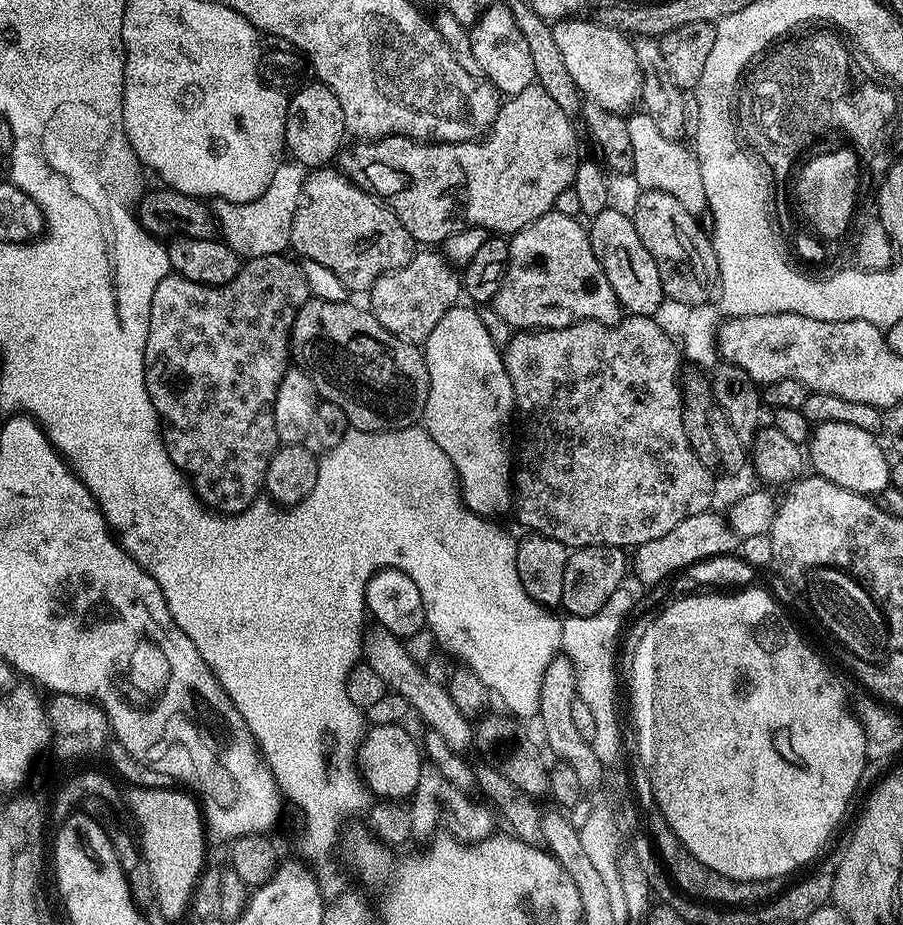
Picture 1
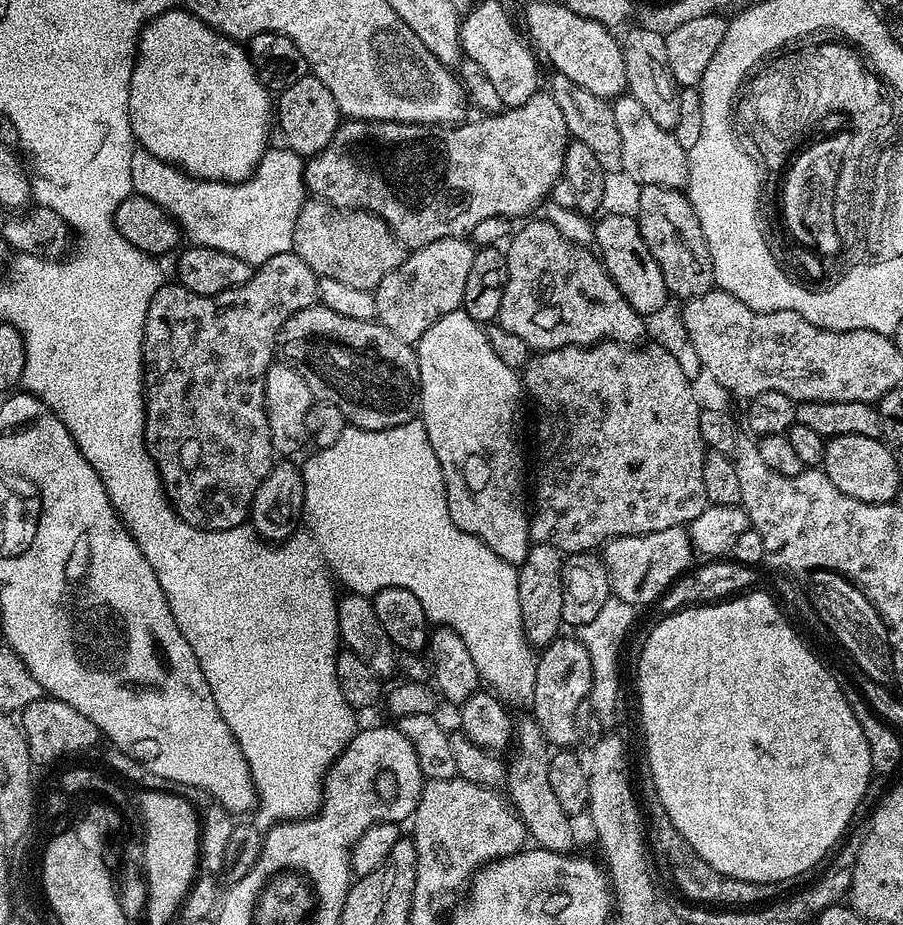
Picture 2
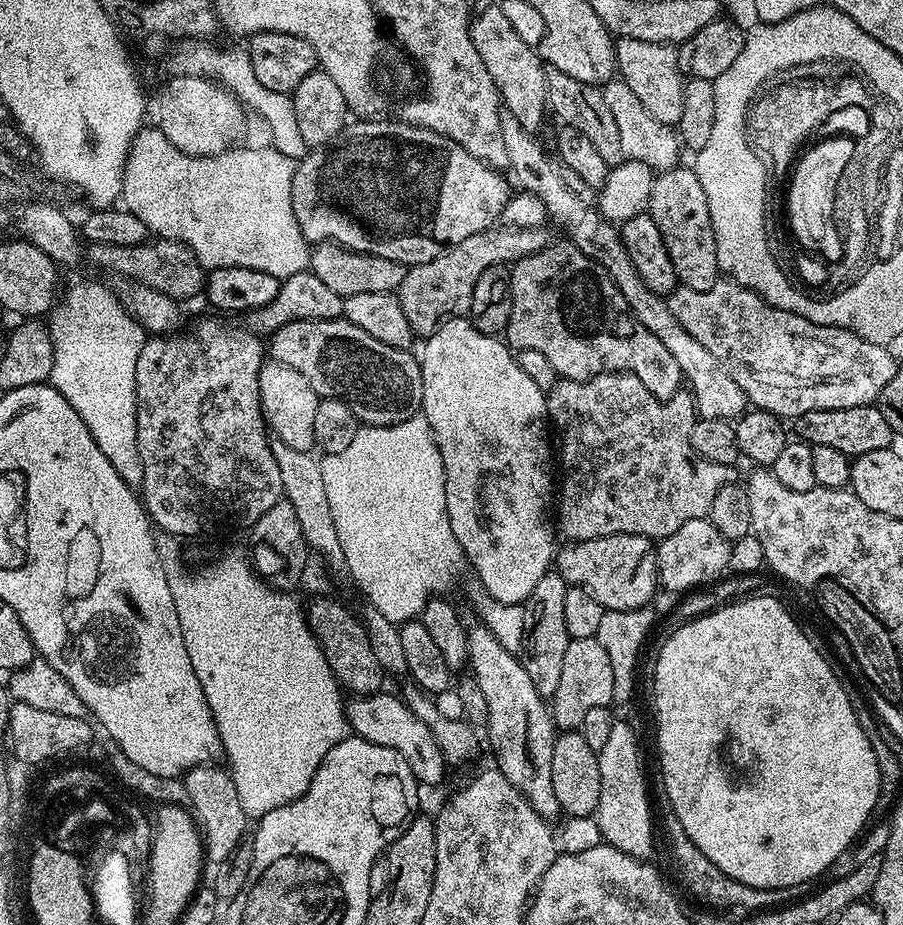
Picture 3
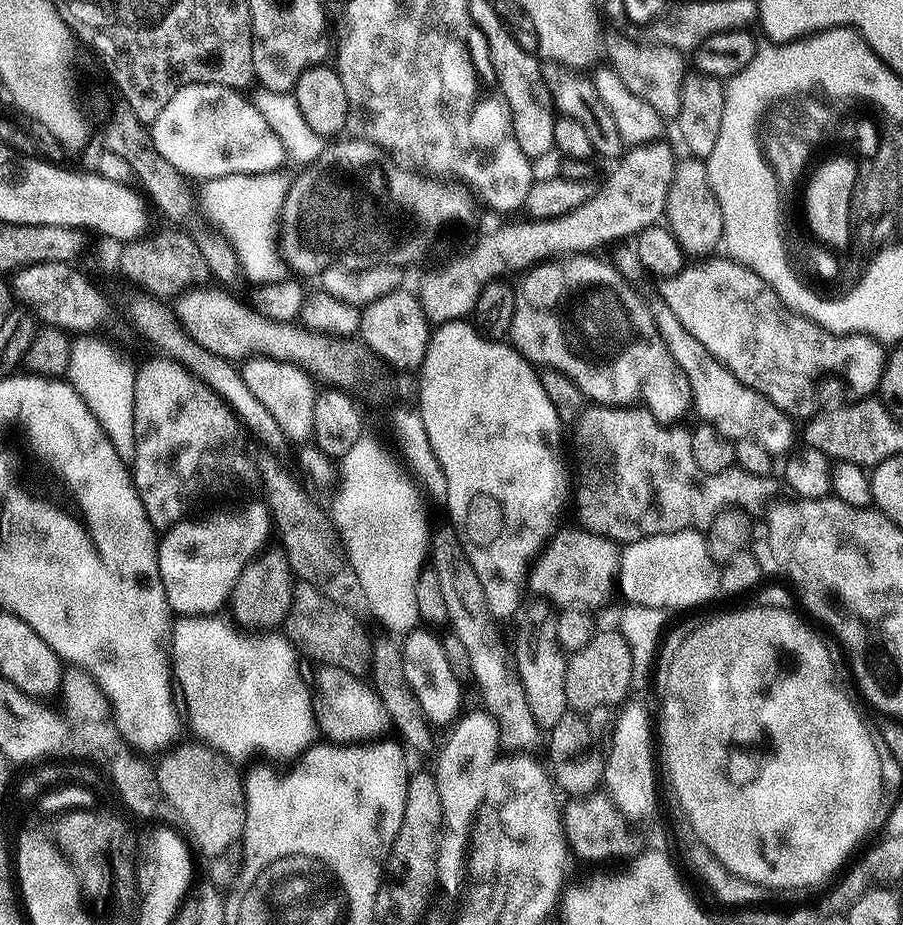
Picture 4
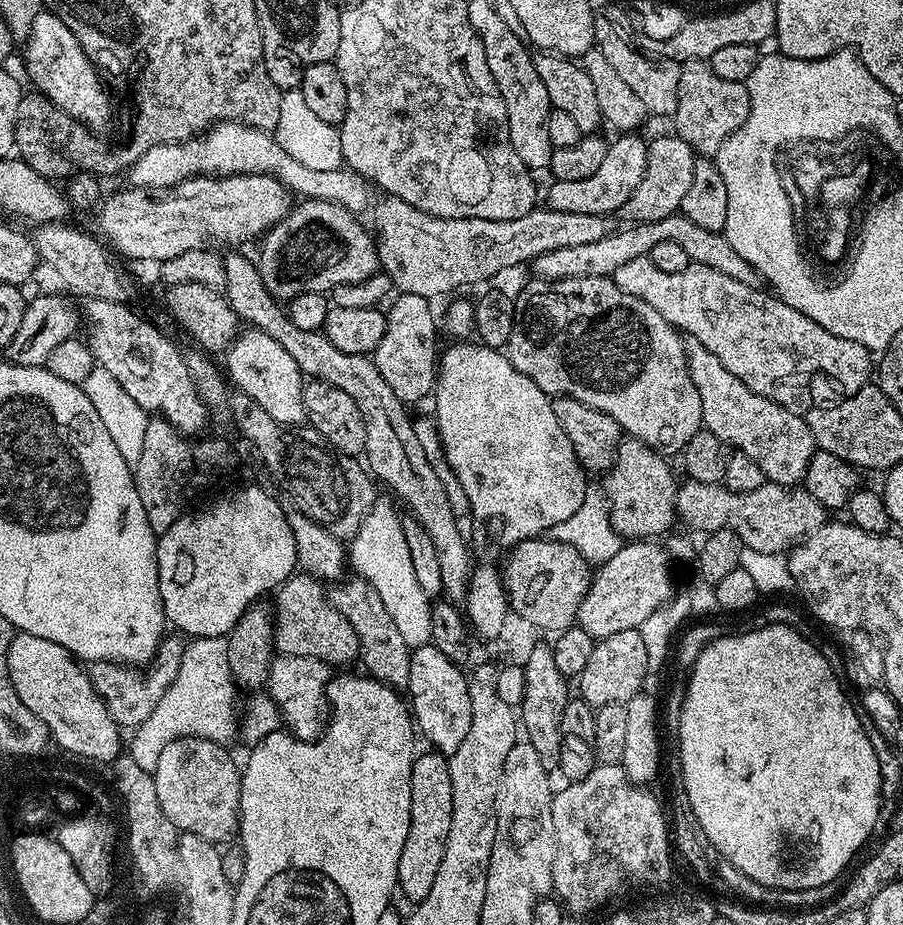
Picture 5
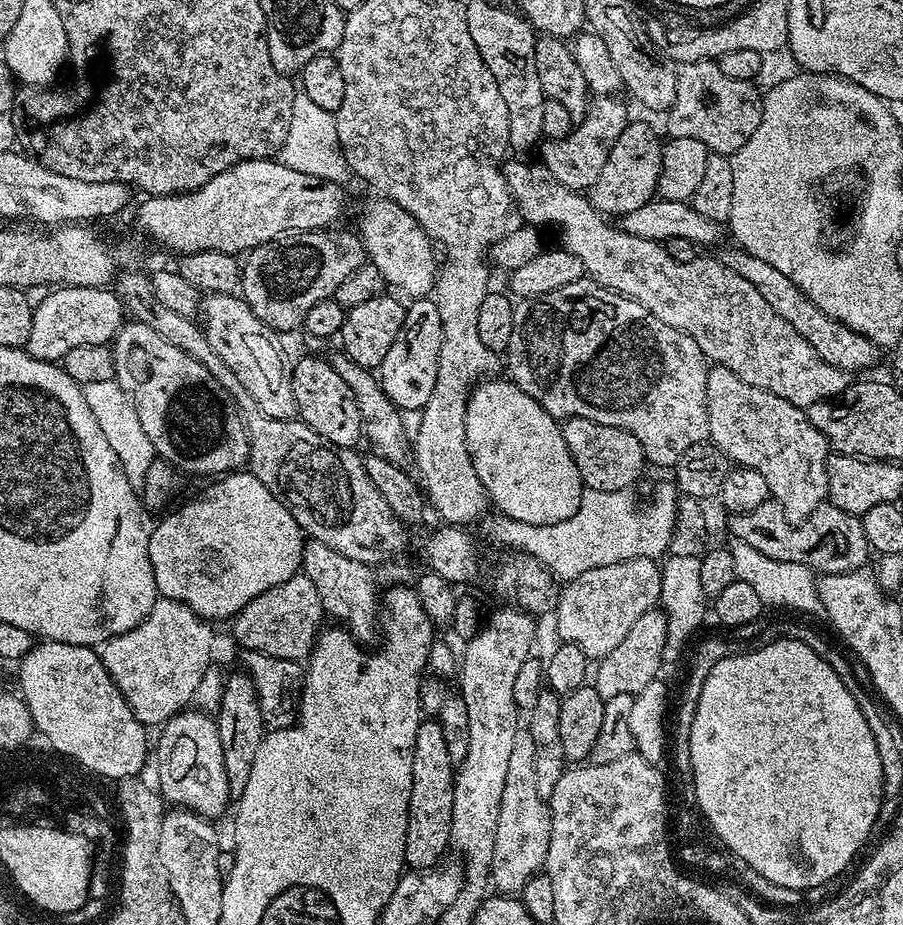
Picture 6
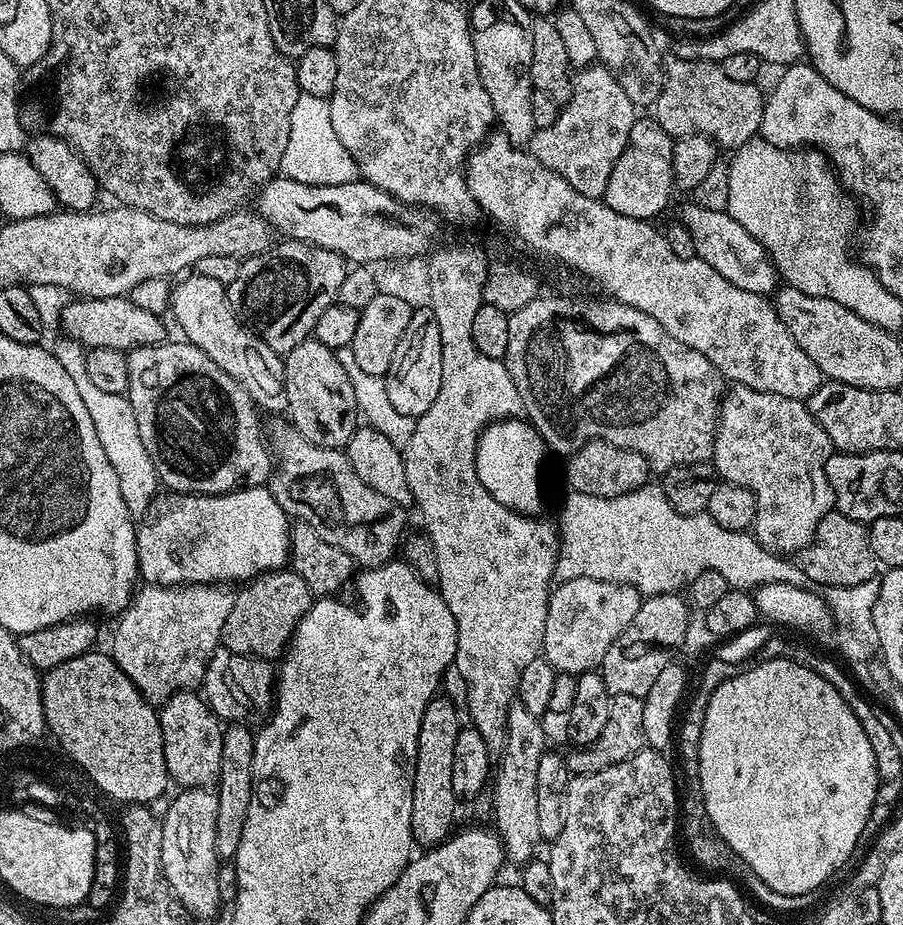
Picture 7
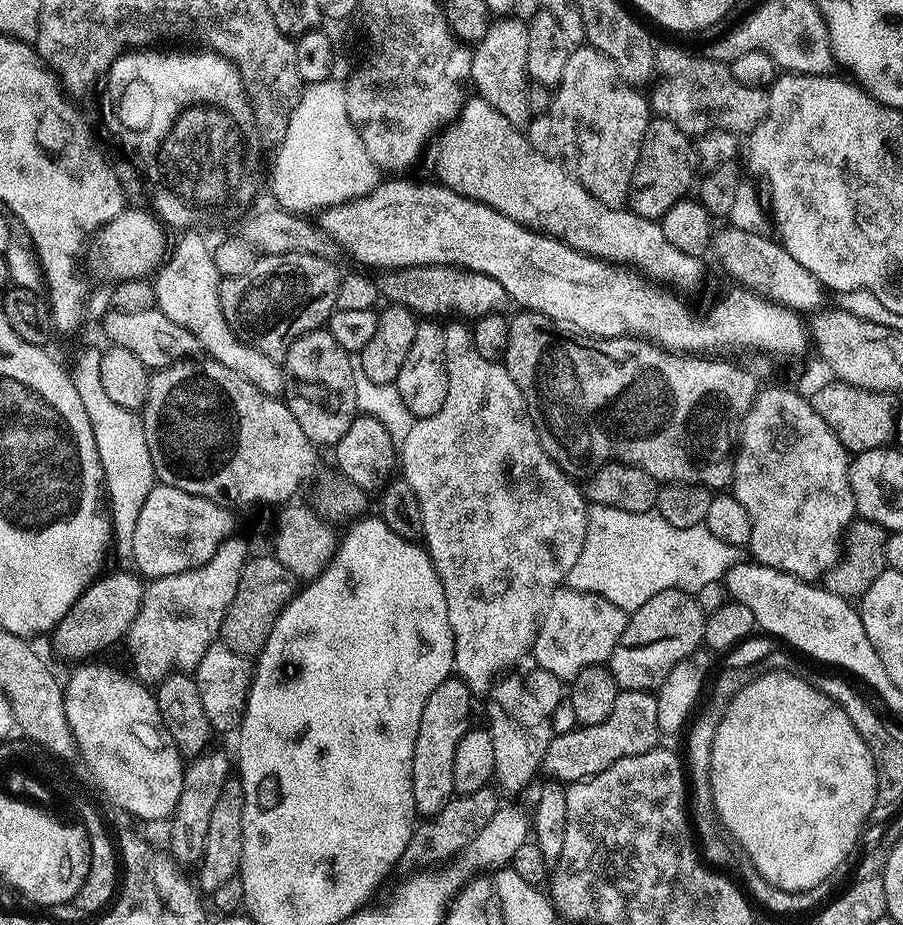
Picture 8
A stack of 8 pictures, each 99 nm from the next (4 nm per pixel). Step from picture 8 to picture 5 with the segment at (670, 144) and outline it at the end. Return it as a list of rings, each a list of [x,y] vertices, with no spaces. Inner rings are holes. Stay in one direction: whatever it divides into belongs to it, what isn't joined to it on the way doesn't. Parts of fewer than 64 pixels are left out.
[[[620,134],[609,143],[606,159],[598,166],[598,174],[578,178],[578,182],[552,180],[548,188],[547,207],[566,214],[594,214],[607,217],[618,208],[623,209],[634,194],[648,161],[648,140],[640,134]]]

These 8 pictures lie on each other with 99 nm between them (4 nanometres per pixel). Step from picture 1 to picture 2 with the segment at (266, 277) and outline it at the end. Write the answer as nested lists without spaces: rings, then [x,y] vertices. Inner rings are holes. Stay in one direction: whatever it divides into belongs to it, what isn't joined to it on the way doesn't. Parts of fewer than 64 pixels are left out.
[[[295,251],[275,254],[264,264],[259,265],[258,270],[253,271],[252,276],[237,288],[222,290],[222,294],[207,296],[206,294],[194,294],[186,285],[179,282],[165,282],[159,290],[150,298],[150,310],[146,314],[146,326],[144,327],[144,387],[146,389],[146,425],[144,437],[148,450],[152,454],[152,460],[160,471],[160,477],[164,482],[164,491],[172,502],[176,513],[184,520],[195,524],[197,528],[209,528],[210,530],[226,530],[236,528],[239,524],[249,519],[252,499],[258,490],[260,483],[268,477],[272,469],[274,457],[274,445],[270,438],[270,422],[264,405],[264,379],[278,356],[278,341],[281,339],[286,322],[298,314],[298,310],[306,310],[311,304],[317,303],[320,296],[320,282],[314,270],[306,266],[306,262]]]

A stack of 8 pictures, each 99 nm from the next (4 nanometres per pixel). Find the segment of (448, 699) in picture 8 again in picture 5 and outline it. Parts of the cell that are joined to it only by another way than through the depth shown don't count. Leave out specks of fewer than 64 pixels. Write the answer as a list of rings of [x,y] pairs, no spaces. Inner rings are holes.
[[[435,750],[421,751],[414,763],[410,774],[410,830],[406,838],[406,846],[402,846],[402,858],[398,858],[398,874],[396,882],[399,891],[411,902],[419,902],[430,894],[430,886],[434,886],[434,874],[438,874],[444,847],[450,836],[450,822],[452,821],[452,807],[454,794],[450,786],[450,770],[448,756]]]

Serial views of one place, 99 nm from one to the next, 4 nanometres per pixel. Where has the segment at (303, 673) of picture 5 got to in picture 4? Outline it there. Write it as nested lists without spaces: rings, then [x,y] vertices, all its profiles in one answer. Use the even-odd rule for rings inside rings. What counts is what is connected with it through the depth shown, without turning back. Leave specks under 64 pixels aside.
[[[338,666],[321,667],[317,672],[320,673],[316,676],[316,684],[314,680],[316,722],[329,741],[345,745],[376,742],[387,737],[384,735],[390,732],[390,721],[386,706],[382,706],[382,698],[378,698],[371,683],[346,670],[338,670]]]

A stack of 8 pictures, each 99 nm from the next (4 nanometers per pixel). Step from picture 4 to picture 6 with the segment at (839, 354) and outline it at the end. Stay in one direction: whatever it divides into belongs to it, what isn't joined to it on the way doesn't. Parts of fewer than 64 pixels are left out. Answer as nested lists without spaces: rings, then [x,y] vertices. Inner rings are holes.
[[[524,158],[516,159],[520,160],[509,159],[502,171],[521,221],[528,226],[553,224],[560,228],[559,243],[565,251],[574,254],[578,262],[582,262],[587,279],[595,280],[603,288],[621,292],[634,302],[646,306],[646,310],[650,310],[654,318],[662,318],[666,326],[674,326],[674,330],[694,338],[705,360],[726,366],[726,370],[734,370],[734,374],[738,374],[742,382],[750,382],[750,386],[758,386],[778,398],[786,398],[786,402],[794,406],[807,410],[814,402],[838,397],[847,390],[849,373],[838,366],[830,366],[830,362],[822,362],[822,358],[814,354],[814,346],[810,346],[810,342],[806,342],[806,338],[802,338],[802,334],[798,334],[798,330],[794,330],[794,326],[790,326],[786,318],[774,314],[774,310],[770,310],[770,306],[763,300],[762,294],[758,294],[758,290],[754,290],[754,286],[750,286],[750,282],[746,282],[742,274],[734,274],[734,270],[727,268],[723,259],[697,258],[690,262],[674,262],[674,258],[666,254],[661,241],[634,238],[626,234],[597,212],[596,207],[588,201],[587,195],[569,192],[543,164],[527,164]]]

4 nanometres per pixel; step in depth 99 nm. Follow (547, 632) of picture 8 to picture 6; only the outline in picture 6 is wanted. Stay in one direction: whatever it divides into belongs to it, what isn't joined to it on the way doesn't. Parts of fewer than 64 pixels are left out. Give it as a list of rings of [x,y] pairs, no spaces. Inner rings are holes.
[[[630,558],[616,565],[598,566],[586,570],[559,589],[554,617],[556,632],[561,641],[578,646],[589,658],[610,654],[622,638],[651,608],[657,607],[660,598],[662,568],[655,559]]]

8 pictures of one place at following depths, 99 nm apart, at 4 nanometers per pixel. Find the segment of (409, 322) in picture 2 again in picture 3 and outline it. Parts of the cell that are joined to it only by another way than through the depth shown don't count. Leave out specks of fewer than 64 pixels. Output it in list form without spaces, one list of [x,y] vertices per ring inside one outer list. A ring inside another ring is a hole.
[[[493,226],[487,228],[484,232],[470,234],[470,238],[462,238],[462,242],[445,247],[439,254],[433,255],[431,258],[425,258],[420,264],[411,265],[404,273],[398,295],[402,306],[402,314],[406,314],[406,322],[410,322],[413,333],[417,337],[427,338],[444,321],[467,317],[474,298],[474,285],[478,283],[478,278],[482,278],[482,270],[490,270],[490,266],[495,264],[507,265],[509,262],[515,262],[523,256],[528,256],[538,248],[543,248],[550,240],[550,236],[547,236],[546,233],[547,231],[544,228]]]

